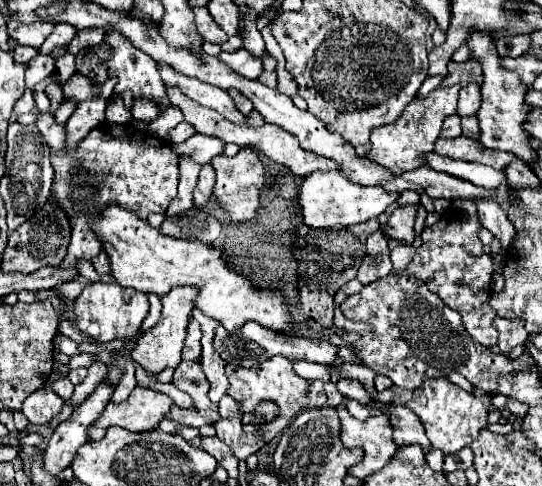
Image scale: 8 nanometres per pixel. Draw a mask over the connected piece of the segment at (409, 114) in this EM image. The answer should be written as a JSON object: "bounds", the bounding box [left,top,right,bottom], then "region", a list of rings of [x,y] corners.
{"bounds":[369,87,461,173],"region":[[[437,87],[433,89],[425,99],[415,97],[405,109],[403,115],[389,125],[381,125],[375,127],[375,131],[371,131],[371,151],[369,151],[369,159],[387,167],[393,173],[403,173],[409,169],[417,169],[423,163],[421,153],[433,151],[433,145],[439,137],[443,119],[453,115],[457,111],[457,97],[459,97],[459,89],[461,87]]]}

